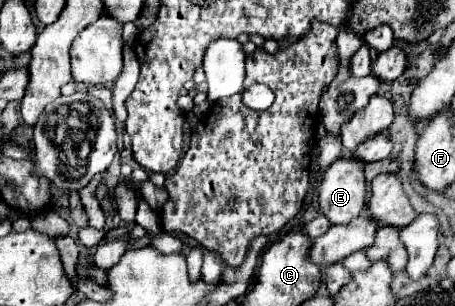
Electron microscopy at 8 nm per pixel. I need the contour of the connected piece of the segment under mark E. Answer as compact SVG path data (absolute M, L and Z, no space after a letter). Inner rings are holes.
M339 158L323 174L319 210L333 224L347 224L365 208L365 164L359 158Z

